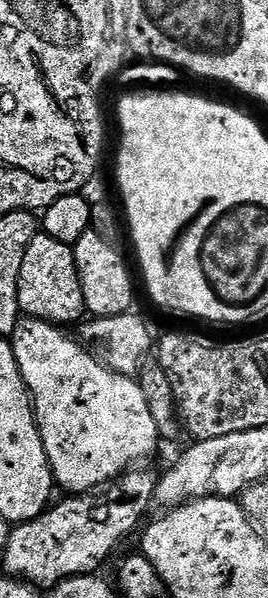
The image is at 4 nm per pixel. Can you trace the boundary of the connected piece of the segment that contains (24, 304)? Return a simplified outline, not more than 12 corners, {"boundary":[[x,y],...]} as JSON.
{"boundary":[[29,242],[24,317],[74,325],[87,312],[72,245]]}

